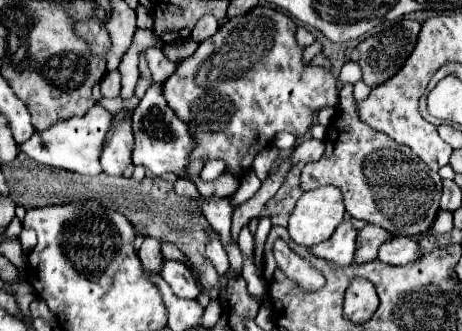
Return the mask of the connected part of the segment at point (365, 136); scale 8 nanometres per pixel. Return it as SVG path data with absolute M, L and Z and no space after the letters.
M343 86L339 92L337 116L327 128L323 156L317 162L309 162L301 172L303 190L325 184L341 188L345 208L353 218L383 226L397 236L411 238L427 232L439 210L441 176L429 170L407 146L375 132L357 118L353 86Z

